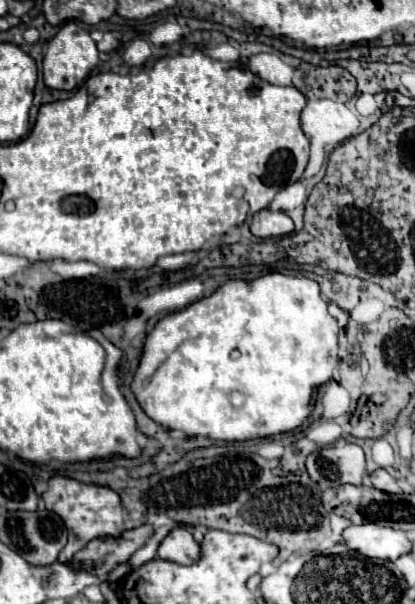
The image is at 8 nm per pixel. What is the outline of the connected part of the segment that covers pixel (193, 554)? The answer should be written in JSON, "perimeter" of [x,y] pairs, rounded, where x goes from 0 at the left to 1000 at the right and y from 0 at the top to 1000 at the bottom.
{"perimeter":[[[419,876],[381,906],[381,922],[400,929],[419,929],[434,935],[472,932],[482,925],[482,899],[448,876]]]}

